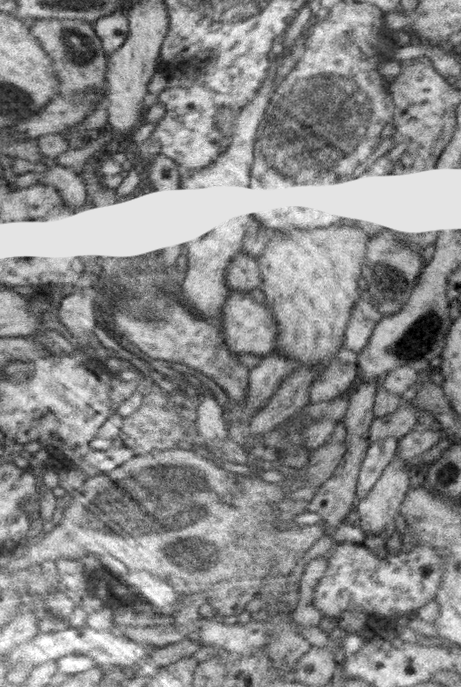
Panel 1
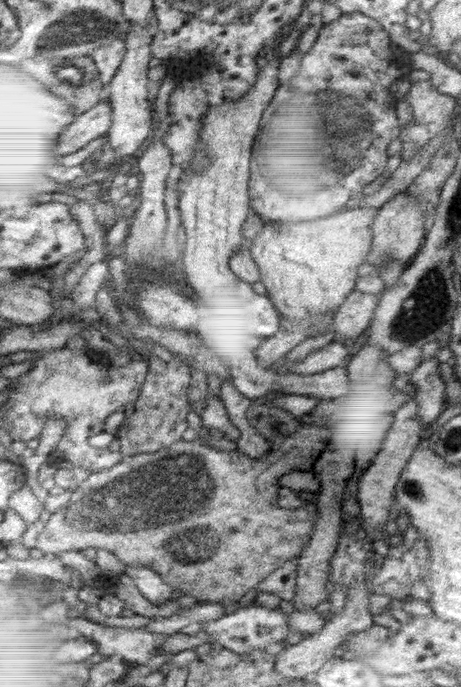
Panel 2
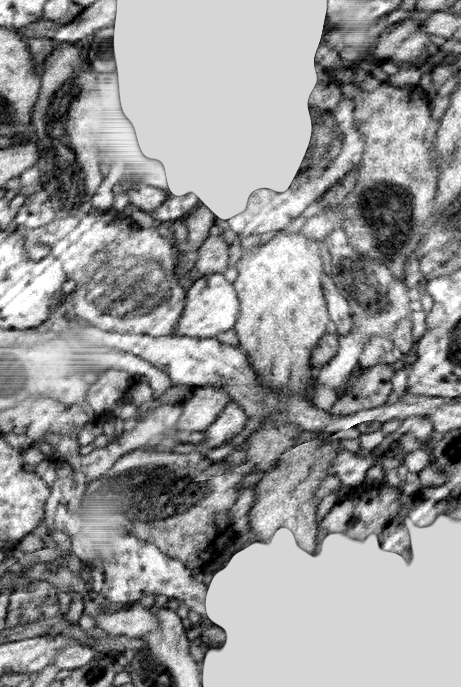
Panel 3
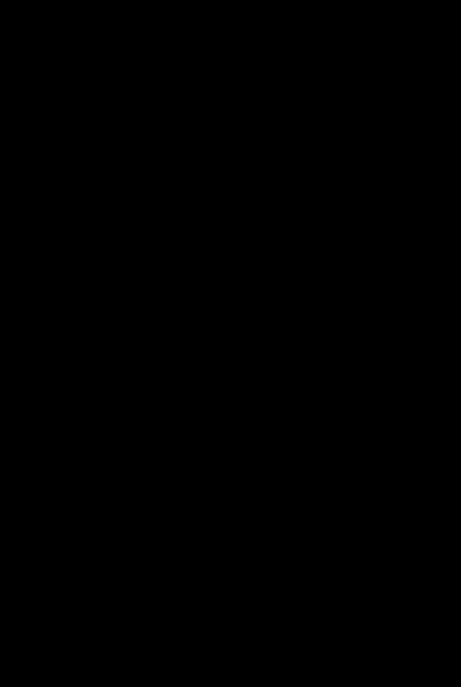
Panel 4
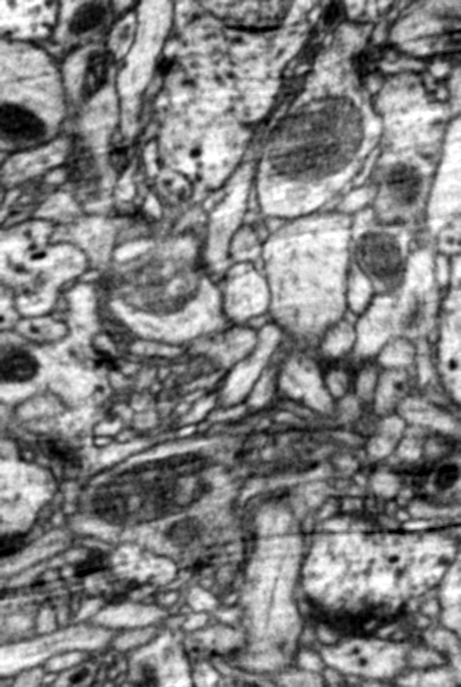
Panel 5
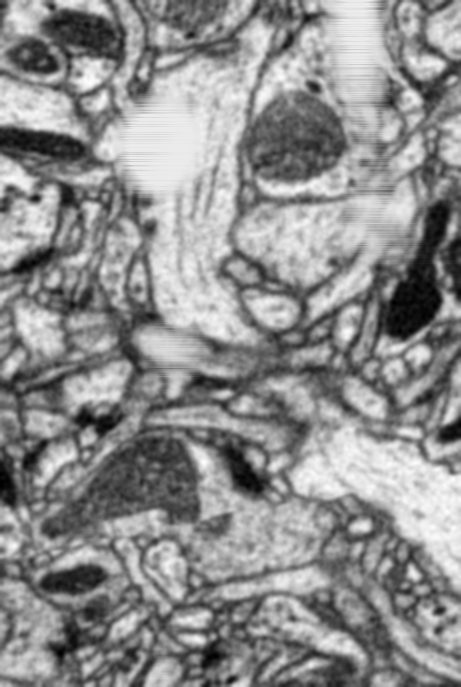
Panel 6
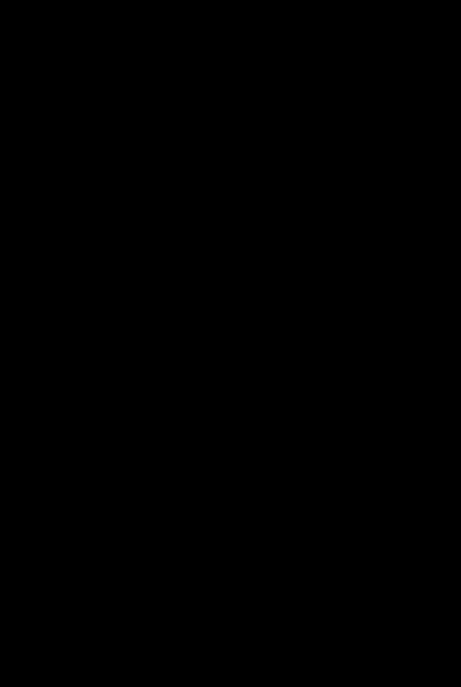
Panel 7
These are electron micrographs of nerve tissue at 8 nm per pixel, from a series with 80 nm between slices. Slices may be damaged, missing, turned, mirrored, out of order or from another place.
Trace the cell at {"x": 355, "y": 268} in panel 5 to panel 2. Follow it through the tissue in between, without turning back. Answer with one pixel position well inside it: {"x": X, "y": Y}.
{"x": 352, "y": 319}

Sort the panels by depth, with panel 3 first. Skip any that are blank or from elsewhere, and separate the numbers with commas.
3, 5, 1, 2, 6

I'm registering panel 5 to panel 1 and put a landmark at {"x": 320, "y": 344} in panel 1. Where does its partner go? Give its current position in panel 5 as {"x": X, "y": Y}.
{"x": 319, "y": 305}

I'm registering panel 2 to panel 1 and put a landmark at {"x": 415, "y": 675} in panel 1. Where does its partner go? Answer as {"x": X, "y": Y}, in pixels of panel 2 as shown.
{"x": 418, "y": 663}

